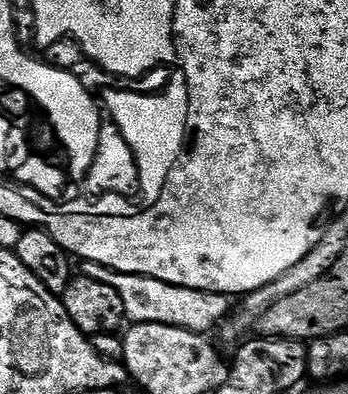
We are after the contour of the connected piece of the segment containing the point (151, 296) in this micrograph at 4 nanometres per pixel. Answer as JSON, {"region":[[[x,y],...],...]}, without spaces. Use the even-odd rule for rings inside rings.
{"region":[[[96,262],[86,263],[85,269],[87,269],[85,270],[86,277],[101,280],[101,284],[109,284],[109,288],[117,288],[121,300],[125,300],[127,318],[135,324],[141,322],[169,324],[191,330],[194,334],[206,335],[207,330],[213,329],[215,325],[216,329],[233,310],[232,299],[225,294],[181,288],[173,284],[165,284],[161,280],[146,278],[140,274],[122,274]]]}

